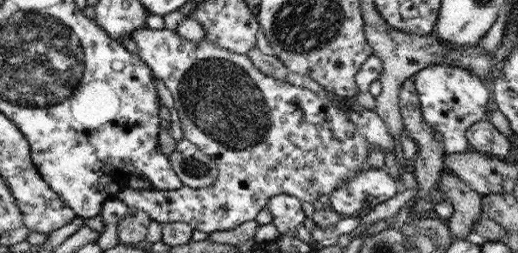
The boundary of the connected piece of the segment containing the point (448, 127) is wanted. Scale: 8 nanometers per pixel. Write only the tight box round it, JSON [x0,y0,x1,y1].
[414,63,491,153]

